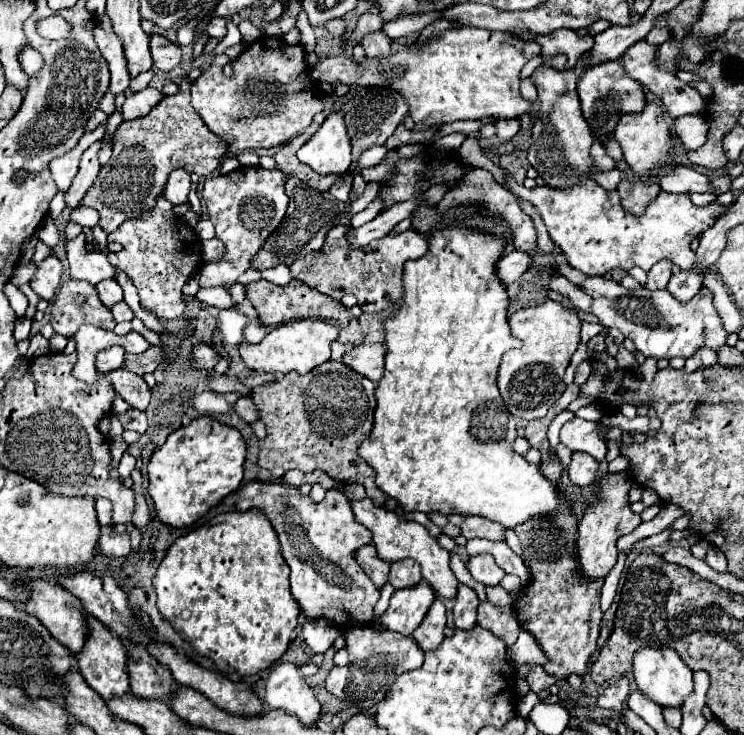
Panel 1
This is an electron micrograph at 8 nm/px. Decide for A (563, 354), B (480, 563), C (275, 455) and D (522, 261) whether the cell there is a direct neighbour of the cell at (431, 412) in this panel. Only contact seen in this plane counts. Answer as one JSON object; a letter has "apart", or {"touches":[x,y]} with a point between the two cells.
{"A":{"touches":[500,364]},"B":"apart","C":{"touches":[364,440]},"D":{"touches":[497,271]}}

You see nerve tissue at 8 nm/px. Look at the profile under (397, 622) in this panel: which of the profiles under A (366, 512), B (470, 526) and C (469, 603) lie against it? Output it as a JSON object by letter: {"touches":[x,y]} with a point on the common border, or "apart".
{"A":{"touches":[430,586]},"B":"apart","C":"apart"}

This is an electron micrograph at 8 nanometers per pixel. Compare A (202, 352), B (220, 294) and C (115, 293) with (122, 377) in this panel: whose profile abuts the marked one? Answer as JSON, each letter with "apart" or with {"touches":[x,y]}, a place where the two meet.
{"A":"apart","B":"apart","C":"apart"}

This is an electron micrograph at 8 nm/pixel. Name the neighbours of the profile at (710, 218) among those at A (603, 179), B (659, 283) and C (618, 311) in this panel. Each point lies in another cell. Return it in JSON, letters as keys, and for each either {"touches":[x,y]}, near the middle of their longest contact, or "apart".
{"A":{"touches":[601,185]},"B":{"touches":[658,262]},"C":{"touches":[595,275]}}

